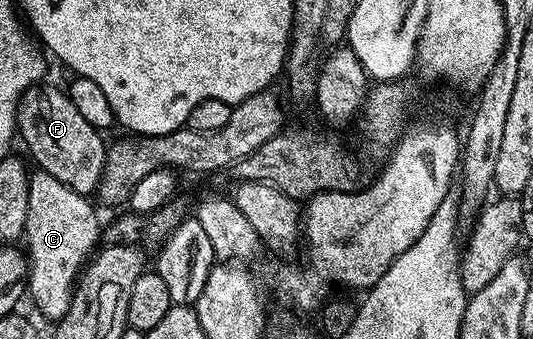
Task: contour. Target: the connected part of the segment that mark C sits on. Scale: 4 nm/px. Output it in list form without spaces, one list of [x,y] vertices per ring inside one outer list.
[[[37,168],[30,173],[23,235],[23,242],[29,245],[27,294],[45,318],[59,320],[65,315],[73,299],[73,287],[102,241],[103,225],[89,201],[46,170]]]

